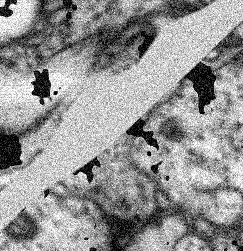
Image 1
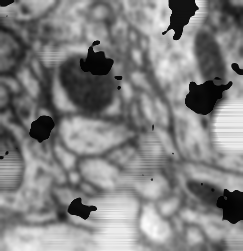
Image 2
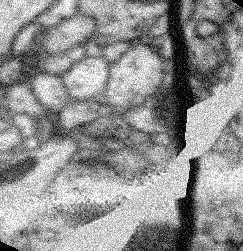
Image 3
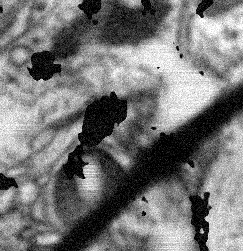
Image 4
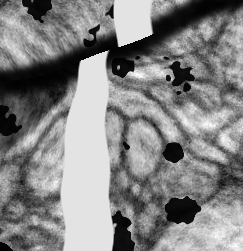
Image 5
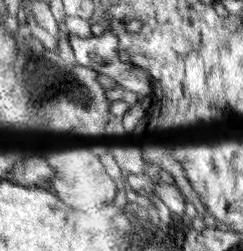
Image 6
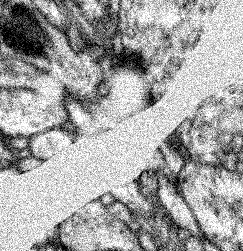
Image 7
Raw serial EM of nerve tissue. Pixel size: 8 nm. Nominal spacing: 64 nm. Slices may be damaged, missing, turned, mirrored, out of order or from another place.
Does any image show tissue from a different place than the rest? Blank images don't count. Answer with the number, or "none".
1

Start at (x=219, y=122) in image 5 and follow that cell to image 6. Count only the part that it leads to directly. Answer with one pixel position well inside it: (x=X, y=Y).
(x=129, y=159)

